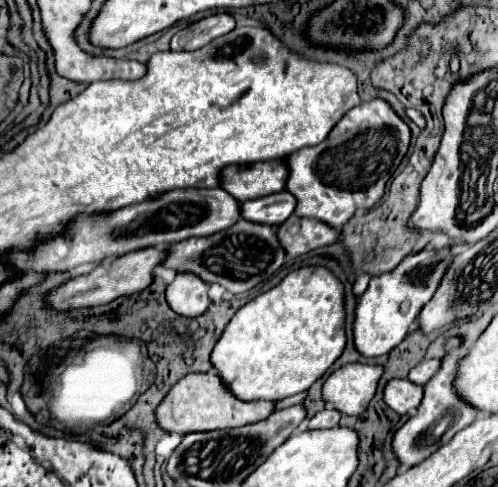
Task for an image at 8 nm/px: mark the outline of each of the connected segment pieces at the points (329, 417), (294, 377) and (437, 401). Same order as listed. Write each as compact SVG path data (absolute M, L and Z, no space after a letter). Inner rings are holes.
M322 409L308 421L308 429L330 429L336 427L340 421L340 413L334 409Z
M304 267L288 273L276 287L260 293L242 309L236 311L226 325L222 337L212 349L210 361L222 377L224 385L240 401L280 401L290 395L306 391L316 379L320 379L328 367L342 355L346 345L344 333L344 287L342 283L322 267Z
M444 359L444 361L442 361L440 371L424 385L424 397L422 397L422 403L420 403L418 409L416 409L416 415L412 415L412 417L394 433L392 453L396 455L402 471L408 469L408 467L418 465L420 461L424 461L426 457L430 457L430 455L432 455L434 451L438 451L444 443L448 443L460 429L464 429L466 425L470 425L470 423L478 417L478 411L476 411L474 407L466 405L464 401L460 401L458 395L456 395L454 389L452 389L452 379L454 379L454 373L456 373L456 363L458 363L458 359ZM442 419L448 419L448 427L444 429L444 433L442 433L440 437L432 437L432 429L434 429Z

